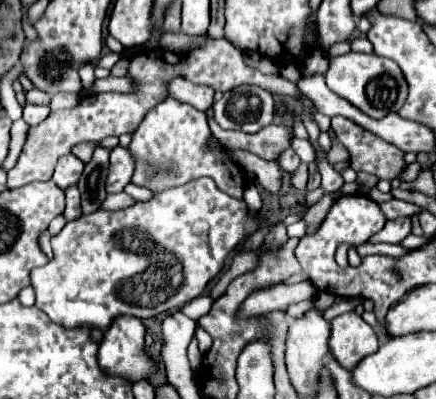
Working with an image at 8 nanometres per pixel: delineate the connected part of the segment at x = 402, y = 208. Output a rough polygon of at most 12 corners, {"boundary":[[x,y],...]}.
{"boundary":[[389,200],[381,210],[389,220],[417,214],[419,206]]}

